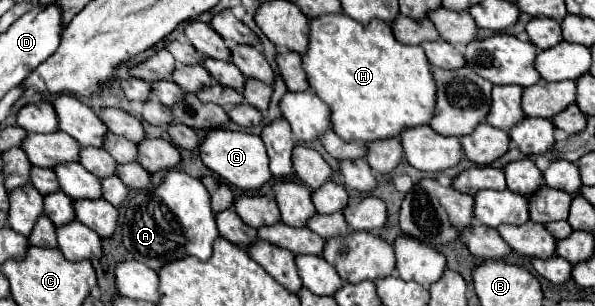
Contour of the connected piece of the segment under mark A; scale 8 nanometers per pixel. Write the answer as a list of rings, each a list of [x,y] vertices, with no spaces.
[[[169,169],[161,185],[155,187],[153,191],[131,189],[127,201],[117,211],[119,211],[121,241],[129,257],[145,263],[155,271],[163,267],[163,263],[187,255],[207,261],[213,251],[213,241],[219,237],[207,189],[199,179],[177,169]]]

